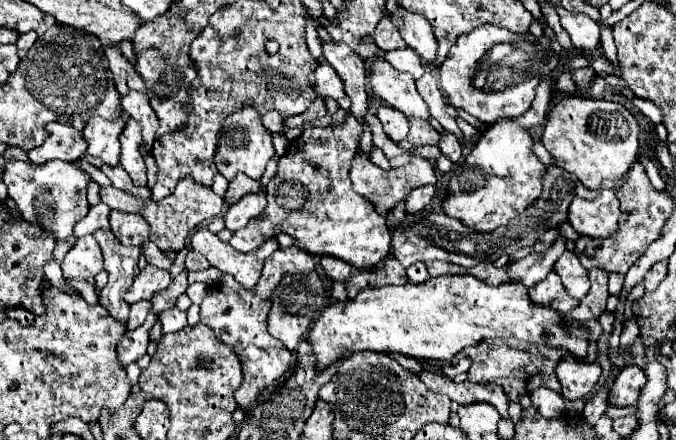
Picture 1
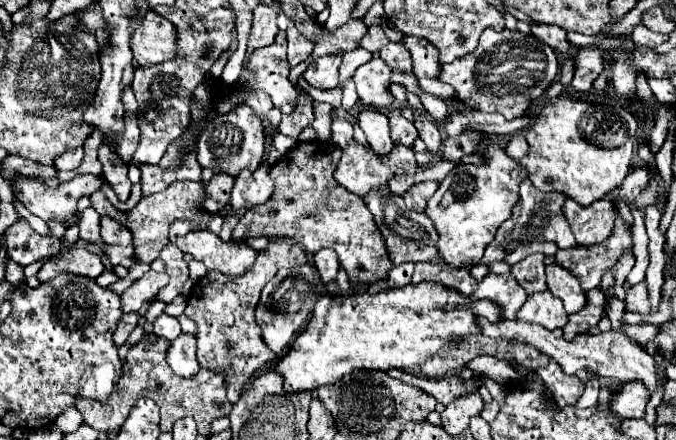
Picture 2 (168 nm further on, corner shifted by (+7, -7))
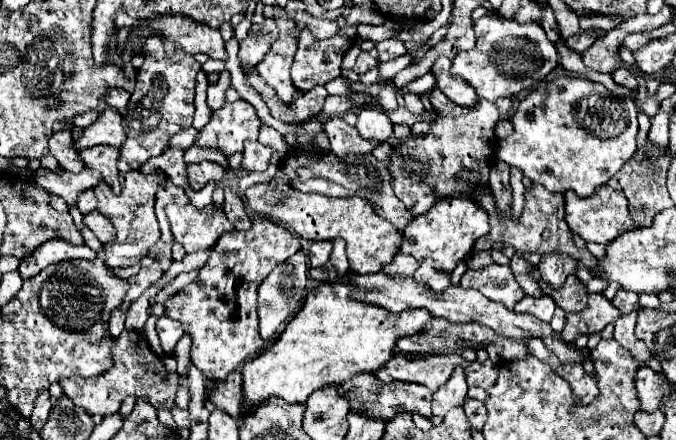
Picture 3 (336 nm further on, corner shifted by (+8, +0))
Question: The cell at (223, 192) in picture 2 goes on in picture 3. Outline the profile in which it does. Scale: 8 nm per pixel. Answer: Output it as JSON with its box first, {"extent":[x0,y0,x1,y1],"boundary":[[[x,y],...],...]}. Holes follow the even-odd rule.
{"extent":[187,162,225,190],"boundary":[[[215,162],[187,164],[187,184],[193,190],[201,190],[209,180],[221,180],[223,176],[225,176],[225,168]]]}

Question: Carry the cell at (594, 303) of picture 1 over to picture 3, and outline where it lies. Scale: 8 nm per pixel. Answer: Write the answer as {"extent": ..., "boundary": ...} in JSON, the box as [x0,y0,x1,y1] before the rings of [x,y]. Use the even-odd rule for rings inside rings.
{"extent":[563,294,621,342],"boundary":[[[589,294],[589,304],[583,312],[567,314],[563,340],[575,342],[575,338],[583,334],[603,332],[607,324],[613,324],[621,316],[619,308],[615,308],[609,300],[605,300],[603,294]]]}

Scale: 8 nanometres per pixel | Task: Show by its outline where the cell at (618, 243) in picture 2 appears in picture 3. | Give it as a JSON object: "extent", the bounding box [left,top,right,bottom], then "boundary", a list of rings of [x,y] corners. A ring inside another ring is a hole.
{"extent":[537,254,575,288],"boundary":[[[549,254],[541,256],[541,262],[537,264],[537,270],[541,272],[541,278],[551,284],[551,288],[561,288],[565,282],[565,276],[573,274],[575,270],[575,260],[565,256],[565,254]]]}

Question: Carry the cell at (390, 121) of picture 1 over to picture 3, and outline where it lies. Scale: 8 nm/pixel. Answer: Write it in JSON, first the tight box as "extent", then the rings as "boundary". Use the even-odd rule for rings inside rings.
{"extent":[357,108,393,140],"boundary":[[[363,108],[359,112],[359,120],[357,126],[361,136],[369,138],[369,140],[389,140],[393,136],[393,122],[387,118],[387,114],[383,110],[377,108]]]}

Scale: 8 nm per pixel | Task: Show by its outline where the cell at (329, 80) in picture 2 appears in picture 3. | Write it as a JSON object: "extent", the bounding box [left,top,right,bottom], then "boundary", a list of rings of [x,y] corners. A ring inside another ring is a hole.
{"extent":[291,26,357,92],"boundary":[[[355,26],[339,28],[339,32],[327,40],[317,40],[307,28],[303,28],[299,34],[299,50],[295,54],[295,62],[291,68],[291,78],[293,78],[295,88],[307,92],[315,86],[325,86],[327,82],[335,80],[341,74],[341,60],[343,60],[345,52],[355,44],[355,40],[357,40]]]}

